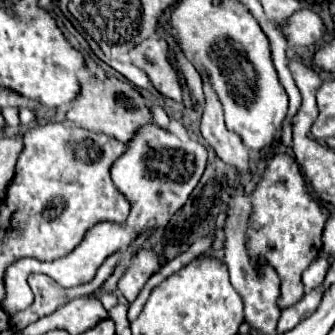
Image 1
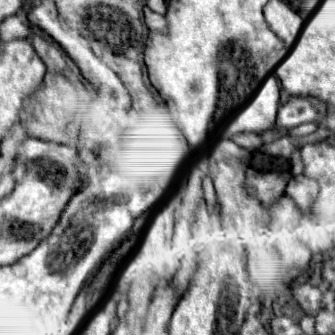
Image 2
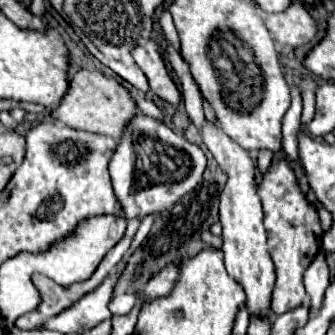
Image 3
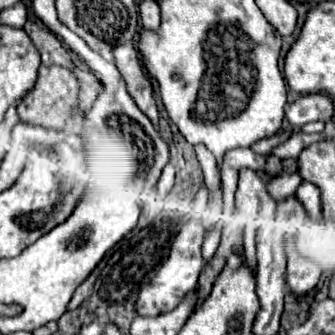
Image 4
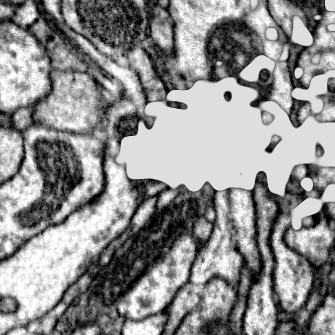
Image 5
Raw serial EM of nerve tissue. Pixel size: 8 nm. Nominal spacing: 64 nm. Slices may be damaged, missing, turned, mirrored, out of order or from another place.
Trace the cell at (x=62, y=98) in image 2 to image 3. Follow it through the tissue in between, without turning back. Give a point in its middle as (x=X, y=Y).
(x=94, y=104)

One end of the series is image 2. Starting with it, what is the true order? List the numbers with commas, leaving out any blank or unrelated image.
2, 4, 5, 3, 1

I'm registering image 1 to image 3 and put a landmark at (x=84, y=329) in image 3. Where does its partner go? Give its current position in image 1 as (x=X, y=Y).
(x=84, y=329)

